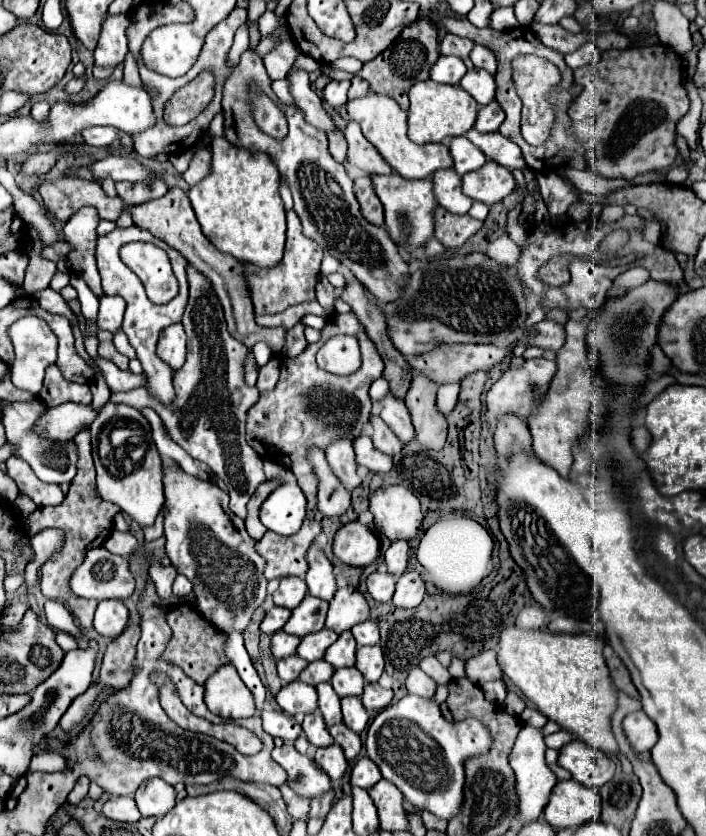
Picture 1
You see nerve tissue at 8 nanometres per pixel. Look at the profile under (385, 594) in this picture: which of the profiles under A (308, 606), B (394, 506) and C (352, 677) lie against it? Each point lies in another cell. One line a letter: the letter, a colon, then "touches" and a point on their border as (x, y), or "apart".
A: apart
B: apart
C: apart

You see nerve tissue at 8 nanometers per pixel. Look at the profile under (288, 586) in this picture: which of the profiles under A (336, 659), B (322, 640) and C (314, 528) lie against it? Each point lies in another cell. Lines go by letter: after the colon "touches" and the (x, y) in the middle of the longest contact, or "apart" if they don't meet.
A: apart
B: apart
C: touches (293, 576)

